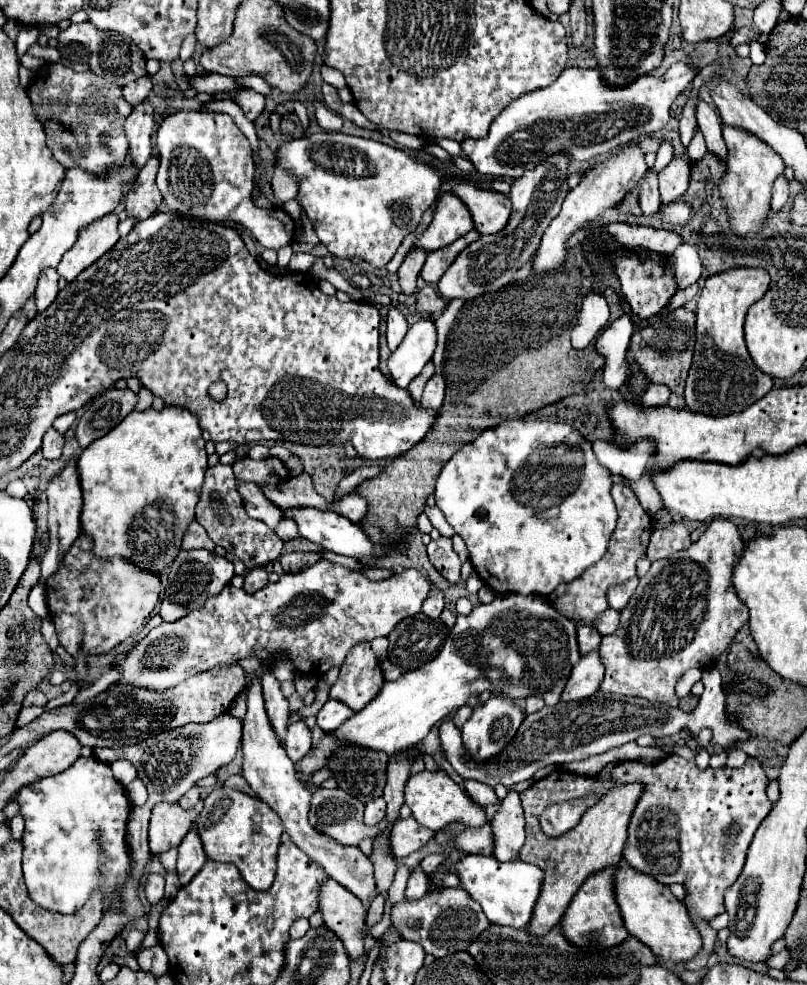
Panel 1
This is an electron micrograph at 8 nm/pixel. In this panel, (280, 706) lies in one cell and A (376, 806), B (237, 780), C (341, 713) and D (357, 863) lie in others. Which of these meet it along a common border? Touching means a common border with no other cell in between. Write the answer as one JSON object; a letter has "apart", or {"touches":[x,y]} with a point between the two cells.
{"A":"apart","B":"apart","C":"apart","D":{"touches":[268,717]}}

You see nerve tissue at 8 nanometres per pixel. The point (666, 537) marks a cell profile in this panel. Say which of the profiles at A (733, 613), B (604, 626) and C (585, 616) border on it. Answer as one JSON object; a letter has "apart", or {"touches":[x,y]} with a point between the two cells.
{"A":{"touches":[672,554]},"B":"apart","C":{"touches":[649,540]}}

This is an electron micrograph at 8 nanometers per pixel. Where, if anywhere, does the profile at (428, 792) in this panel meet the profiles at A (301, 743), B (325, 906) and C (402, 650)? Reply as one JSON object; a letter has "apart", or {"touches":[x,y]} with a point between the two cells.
{"A":"apart","B":"apart","C":"apart"}

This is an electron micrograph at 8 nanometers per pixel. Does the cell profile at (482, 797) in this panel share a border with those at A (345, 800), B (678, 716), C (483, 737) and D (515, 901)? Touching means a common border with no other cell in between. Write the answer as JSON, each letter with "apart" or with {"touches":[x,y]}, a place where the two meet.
{"A":"apart","B":{"touches":[480,782]},"C":"apart","D":"apart"}

